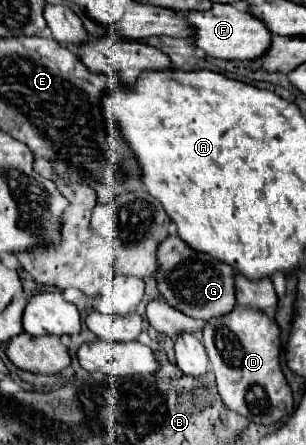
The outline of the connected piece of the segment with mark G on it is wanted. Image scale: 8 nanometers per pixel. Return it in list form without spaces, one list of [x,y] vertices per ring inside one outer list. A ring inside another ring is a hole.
[[[168,237],[166,241],[160,243],[158,247],[158,261],[160,269],[156,273],[158,281],[158,291],[166,299],[168,305],[174,309],[182,311],[184,315],[192,319],[202,319],[210,321],[214,317],[226,315],[234,309],[236,305],[236,295],[234,295],[234,269],[226,263],[220,263],[218,259],[198,253],[188,243],[182,243],[180,237]]]

